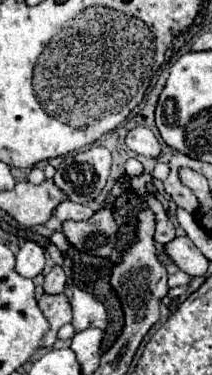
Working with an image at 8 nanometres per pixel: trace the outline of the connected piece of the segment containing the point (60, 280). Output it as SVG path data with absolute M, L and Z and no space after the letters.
M54 267L46 277L44 277L44 293L46 295L60 295L64 293L64 285L66 285L66 275L60 267Z

